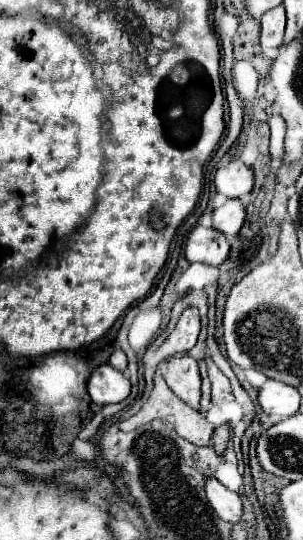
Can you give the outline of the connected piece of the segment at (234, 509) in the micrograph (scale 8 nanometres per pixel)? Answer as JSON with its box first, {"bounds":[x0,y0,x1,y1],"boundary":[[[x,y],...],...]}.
{"bounds":[204,477,242,523],"boundary":[[[204,477],[204,491],[206,491],[206,499],[212,505],[214,513],[228,521],[228,523],[236,523],[240,521],[242,515],[242,501],[240,495],[230,491],[228,487],[224,487],[218,479],[214,477]]]}

